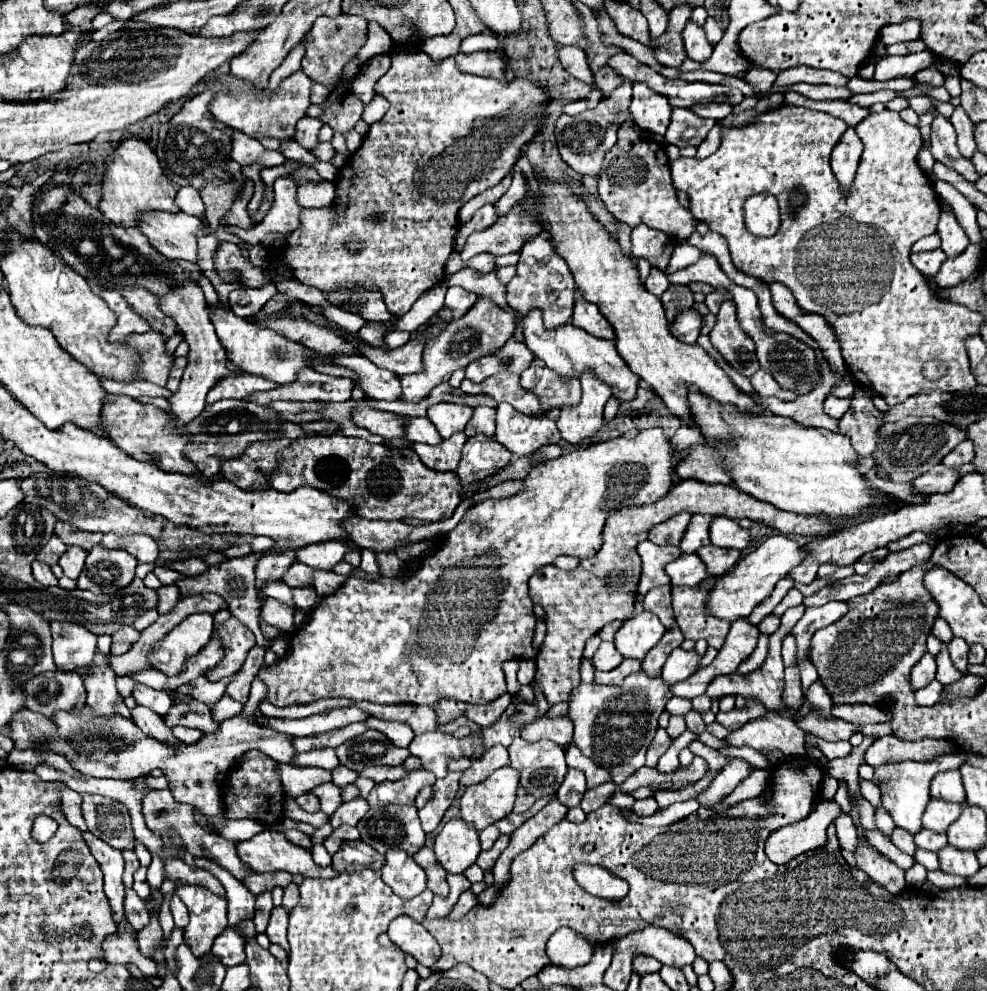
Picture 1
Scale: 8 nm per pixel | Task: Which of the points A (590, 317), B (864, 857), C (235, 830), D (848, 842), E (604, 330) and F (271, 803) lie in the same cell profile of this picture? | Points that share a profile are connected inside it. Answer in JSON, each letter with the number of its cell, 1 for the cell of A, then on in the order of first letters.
{"A":1,"B":2,"C":3,"D":4,"E":1,"F":5}

